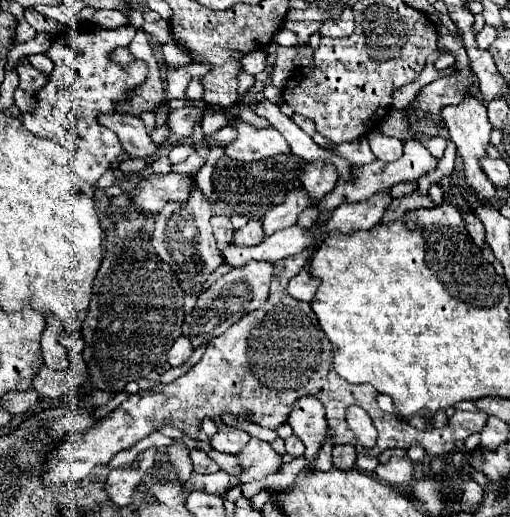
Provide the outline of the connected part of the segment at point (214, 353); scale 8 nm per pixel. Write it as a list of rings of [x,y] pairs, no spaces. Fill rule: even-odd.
[[[312,247],[304,249],[302,253],[298,255],[292,255],[292,257],[286,257],[286,259],[280,259],[280,261],[274,261],[274,267],[276,267],[276,281],[272,281],[270,285],[270,297],[264,305],[264,311],[252,311],[248,315],[244,315],[238,323],[234,323],[228,331],[224,331],[220,337],[212,339],[202,355],[202,359],[182,377],[174,379],[172,383],[158,383],[156,387],[152,389],[140,389],[138,393],[130,395],[118,409],[114,409],[112,413],[108,413],[100,423],[96,423],[96,427],[90,427],[88,431],[74,431],[74,435],[68,435],[68,439],[64,439],[54,451],[52,455],[48,455],[46,459],[46,471],[42,475],[42,483],[44,485],[58,485],[58,483],[76,483],[76,481],[82,481],[86,477],[90,477],[92,469],[96,465],[106,465],[116,453],[120,453],[122,449],[128,449],[132,447],[136,441],[144,439],[146,435],[152,433],[152,427],[164,427],[164,425],[174,425],[178,429],[182,429],[188,437],[196,439],[198,435],[198,429],[202,425],[202,419],[210,417],[210,419],[216,419],[220,417],[222,411],[230,411],[234,415],[242,415],[246,419],[250,419],[252,423],[258,423],[262,427],[268,427],[268,429],[276,429],[280,427],[282,423],[286,423],[286,417],[288,417],[288,411],[292,411],[292,403],[296,403],[296,399],[300,395],[316,395],[324,407],[326,407],[326,419],[328,419],[328,425],[330,429],[334,431],[334,443],[354,443],[358,447],[358,451],[364,451],[368,455],[380,455],[382,451],[386,449],[396,449],[396,447],[412,447],[416,443],[422,443],[428,451],[430,457],[440,457],[448,451],[452,451],[452,441],[454,439],[466,439],[470,433],[480,433],[482,427],[486,425],[488,421],[488,415],[484,411],[454,411],[454,415],[448,419],[448,425],[446,429],[440,429],[444,433],[444,449],[438,449],[438,445],[434,445],[434,437],[432,433],[436,431],[420,431],[416,427],[412,427],[408,421],[396,417],[396,415],[390,415],[390,413],[384,413],[378,403],[376,403],[376,397],[378,397],[378,391],[372,387],[372,385],[364,385],[364,389],[360,385],[350,385],[348,381],[344,381],[342,377],[336,375],[334,367],[332,367],[332,347],[328,343],[328,337],[324,335],[324,331],[320,331],[320,325],[318,325],[318,319],[314,315],[314,311],[310,309],[310,303],[300,303],[300,301],[294,301],[288,293],[286,293],[286,285],[288,281],[294,277],[294,267],[304,267],[306,261],[310,259],[312,255]],[[350,405],[360,405],[374,421],[376,429],[378,429],[378,441],[376,445],[372,447],[372,451],[366,451],[366,447],[362,447],[356,437],[352,435],[352,431],[348,429],[346,425],[346,419],[344,419],[344,413]]]

